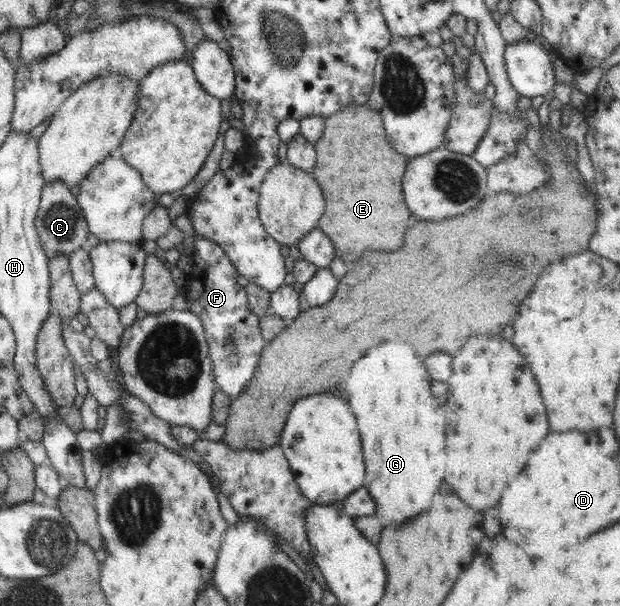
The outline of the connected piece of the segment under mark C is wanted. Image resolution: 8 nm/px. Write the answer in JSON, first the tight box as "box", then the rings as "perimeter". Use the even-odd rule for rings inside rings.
{"box":[34,181,89,260],"perimeter":[[[62,181],[44,184],[34,226],[49,260],[54,259],[56,255],[68,256],[72,252],[87,246],[89,230],[86,219],[79,207],[77,196],[72,195]]]}

